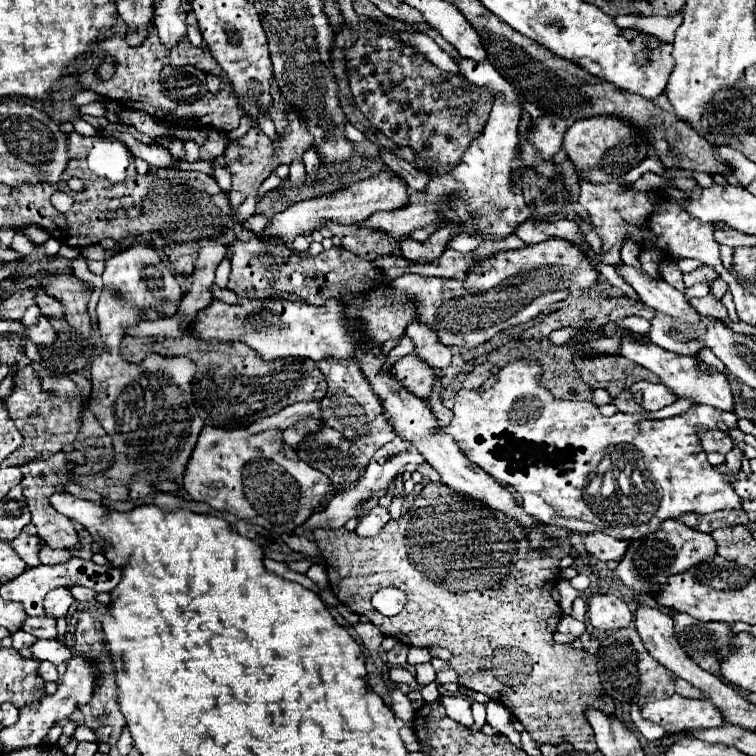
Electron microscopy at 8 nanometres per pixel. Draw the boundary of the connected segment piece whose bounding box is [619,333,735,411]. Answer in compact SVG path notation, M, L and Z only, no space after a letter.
M623 333L621 337L621 347L619 353L627 359L631 359L633 363L647 367L649 371L653 371L655 375L659 375L661 383L667 385L671 391L677 393L677 397L691 397L693 403L705 403L705 405L713 405L721 411L731 411L735 401L733 401L733 393L731 387L727 383L727 377L723 373L719 373L713 367L707 367L705 363L697 365L695 357L685 357L685 355L677 355L671 351L665 351L653 343L645 343L645 341L637 341L631 335Z

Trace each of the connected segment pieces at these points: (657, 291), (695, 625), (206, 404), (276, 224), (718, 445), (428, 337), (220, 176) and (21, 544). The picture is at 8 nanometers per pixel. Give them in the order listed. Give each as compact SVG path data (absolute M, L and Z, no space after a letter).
M617 263L613 267L635 289L645 305L657 311L665 311L667 315L677 315L677 319L685 319L685 323L693 323L693 319L697 319L697 311L685 301L683 293L671 287L667 281L653 279L645 271L625 263Z
M675 613L675 631L689 657L705 671L721 677L719 661L731 653L731 629L725 623L703 623L685 613Z
M127 335L121 343L121 355L129 363L141 363L149 353L159 353L163 357L189 357L197 365L197 373L191 381L193 403L205 425L213 427L247 427L259 417L275 415L291 403L321 401L327 393L325 375L315 361L295 357L265 361L245 343L201 343L201 339L189 339L189 335L155 337L155 341L153 337Z
M385 171L385 173L377 173L375 177L369 177L365 181L357 181L353 185L345 187L345 189L339 189L339 191L333 191L333 193L321 193L313 199L293 203L285 211L277 213L259 237L271 239L271 241L279 239L283 245L291 247L291 241L297 235L313 233L315 229L327 225L329 221L335 221L335 223L341 223L341 225L353 225L353 223L365 221L375 211L395 211L399 207L405 207L407 203L409 203L407 183L397 173Z
M697 429L699 441L707 453L729 453L733 451L733 441L721 429Z
M413 319L407 325L407 335L415 341L415 353L425 359L425 363L429 363L431 367L437 369L445 369L451 363L451 349L443 343L439 343L437 339L433 339L433 335L437 335L433 329L429 329L421 319Z
M211 163L213 167L213 179L217 181L217 185L223 189L223 191L229 191L231 187L231 173L225 165L217 165L217 163Z
M21 533L11 545L29 567L39 565L39 537L31 537L27 533Z

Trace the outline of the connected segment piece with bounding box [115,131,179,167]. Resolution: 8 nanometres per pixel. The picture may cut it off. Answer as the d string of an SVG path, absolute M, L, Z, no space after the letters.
M129 131L117 133L115 137L117 137L121 143L125 143L125 147L127 147L135 157L147 161L151 167L173 167L175 163L179 163L179 161L173 159L163 147L143 145L139 139L135 139L133 135L129 135Z

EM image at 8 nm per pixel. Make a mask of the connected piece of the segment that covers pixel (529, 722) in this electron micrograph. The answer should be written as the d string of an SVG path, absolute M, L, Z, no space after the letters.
M427 483L423 491L415 495L415 507L399 517L399 521L391 519L375 539L359 537L345 527L317 527L313 529L313 537L325 557L331 591L345 607L357 615L365 615L373 611L371 595L375 591L389 585L403 589L407 593L407 605L394 616L398 619L394 622L399 623L399 633L383 633L389 636L403 633L401 643L409 647L449 649L453 655L449 665L457 671L459 685L485 693L493 701L509 707L513 717L523 723L525 731L537 743L557 745L557 741L569 741L577 751L597 751L593 731L585 719L585 707L597 707L611 715L615 713L613 699L605 693L597 675L597 657L585 649L573 649L571 645L553 641L561 619L561 607L551 597L551 591L561 577L559 561L567 555L567 545L555 547L553 541L549 541L533 549L525 539L527 533L517 521L445 487L445 483Z

